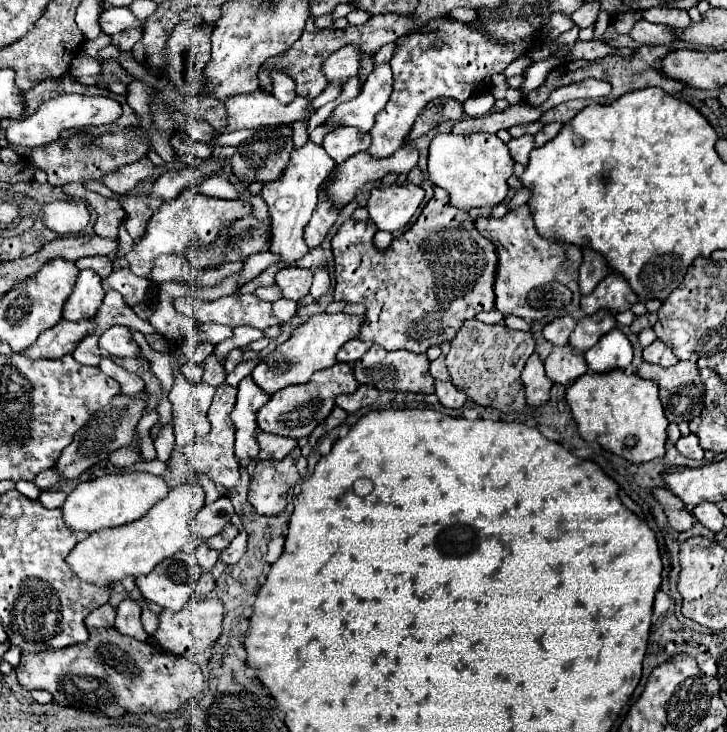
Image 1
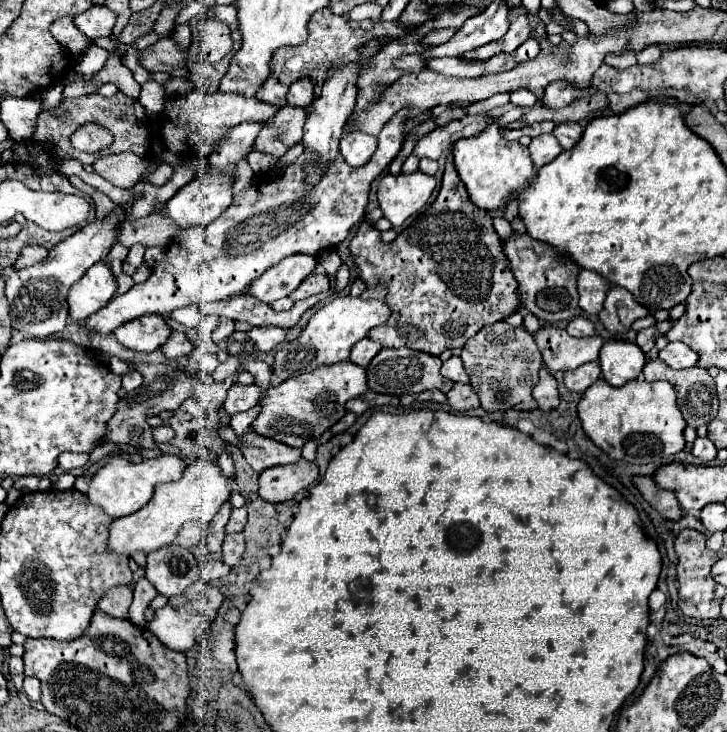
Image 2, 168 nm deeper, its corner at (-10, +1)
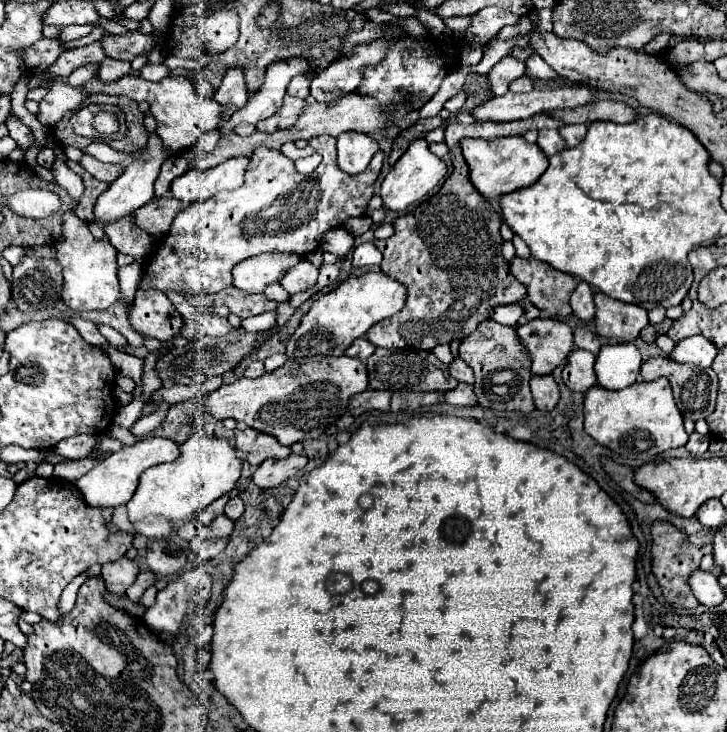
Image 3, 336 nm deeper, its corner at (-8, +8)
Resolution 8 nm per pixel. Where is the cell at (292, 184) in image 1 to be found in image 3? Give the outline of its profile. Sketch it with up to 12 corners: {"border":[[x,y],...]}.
{"border":[[253,256],[233,268],[249,294],[277,282],[301,256]]}

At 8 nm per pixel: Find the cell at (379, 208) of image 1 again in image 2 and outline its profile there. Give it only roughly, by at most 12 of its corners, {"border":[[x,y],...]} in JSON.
{"border":[[387,173],[379,207],[399,227],[429,201],[435,179]]}

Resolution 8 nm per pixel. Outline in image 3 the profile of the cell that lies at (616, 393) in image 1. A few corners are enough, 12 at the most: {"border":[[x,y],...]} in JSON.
{"border":[[665,378],[585,394],[585,432],[649,462],[687,442]]}

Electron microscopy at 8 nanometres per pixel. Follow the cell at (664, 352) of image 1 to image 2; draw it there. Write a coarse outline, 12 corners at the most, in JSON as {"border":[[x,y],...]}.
{"border":[[675,341],[659,351],[671,369],[697,365],[699,355]]}

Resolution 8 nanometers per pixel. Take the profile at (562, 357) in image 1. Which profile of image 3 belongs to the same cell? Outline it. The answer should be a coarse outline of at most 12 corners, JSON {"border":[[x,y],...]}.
{"border":[[573,350],[563,380],[573,392],[595,386],[595,354]]}

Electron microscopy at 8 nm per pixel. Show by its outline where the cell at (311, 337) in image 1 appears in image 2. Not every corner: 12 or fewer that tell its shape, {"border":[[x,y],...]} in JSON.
{"border":[[337,297],[275,353],[273,377],[349,359],[389,319],[383,301]]}

